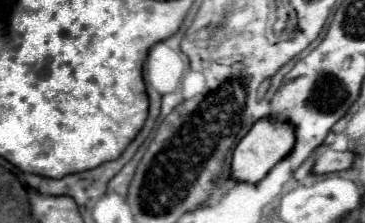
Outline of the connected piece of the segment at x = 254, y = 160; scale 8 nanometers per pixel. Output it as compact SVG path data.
M259 119L251 131L237 143L231 159L231 179L241 183L259 183L283 157L291 153L295 143L293 127L289 123L279 123L275 119Z

